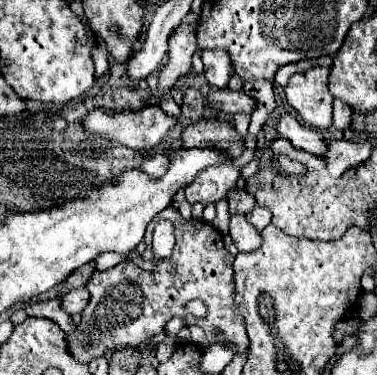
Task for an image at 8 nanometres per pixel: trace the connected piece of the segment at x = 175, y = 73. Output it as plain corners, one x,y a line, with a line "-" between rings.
192,24
176,26
174,34
170,34
170,42
168,42
168,60
158,74
158,90
156,90
156,94
152,94
146,100
148,104
154,104
154,106
160,104
162,94
166,94
180,76
190,72
192,54
196,50
198,50
196,26
192,26

